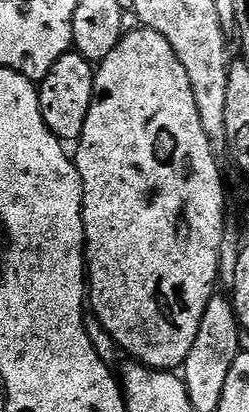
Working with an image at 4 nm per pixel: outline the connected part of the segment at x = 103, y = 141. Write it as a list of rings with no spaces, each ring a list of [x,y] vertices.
[[[138,28],[139,30],[128,29],[122,40],[117,44],[117,48],[113,52],[109,52],[109,56],[105,56],[105,60],[98,63],[95,72],[95,87],[93,88],[93,100],[89,108],[89,116],[85,116],[85,128],[81,132],[77,145],[73,150],[73,161],[77,172],[81,176],[81,184],[83,185],[83,223],[85,224],[85,236],[87,237],[87,276],[89,279],[89,306],[93,309],[94,317],[101,320],[101,324],[105,328],[105,332],[109,332],[109,336],[113,336],[115,345],[120,351],[131,353],[130,357],[136,362],[142,362],[144,366],[150,366],[153,370],[166,370],[175,372],[182,367],[184,360],[189,356],[189,348],[193,348],[193,340],[197,340],[197,328],[201,328],[201,316],[205,316],[205,304],[209,304],[211,295],[216,293],[217,283],[219,279],[219,257],[221,256],[221,240],[223,232],[223,221],[225,220],[226,204],[229,201],[229,195],[223,191],[223,174],[219,171],[220,159],[209,144],[209,136],[205,132],[205,128],[201,128],[201,115],[197,113],[197,100],[193,100],[193,84],[189,84],[189,75],[185,72],[185,68],[181,65],[181,60],[177,60],[177,52],[173,52],[173,48],[169,44],[169,40],[165,40],[165,36],[161,36],[157,32],[146,28]]]

